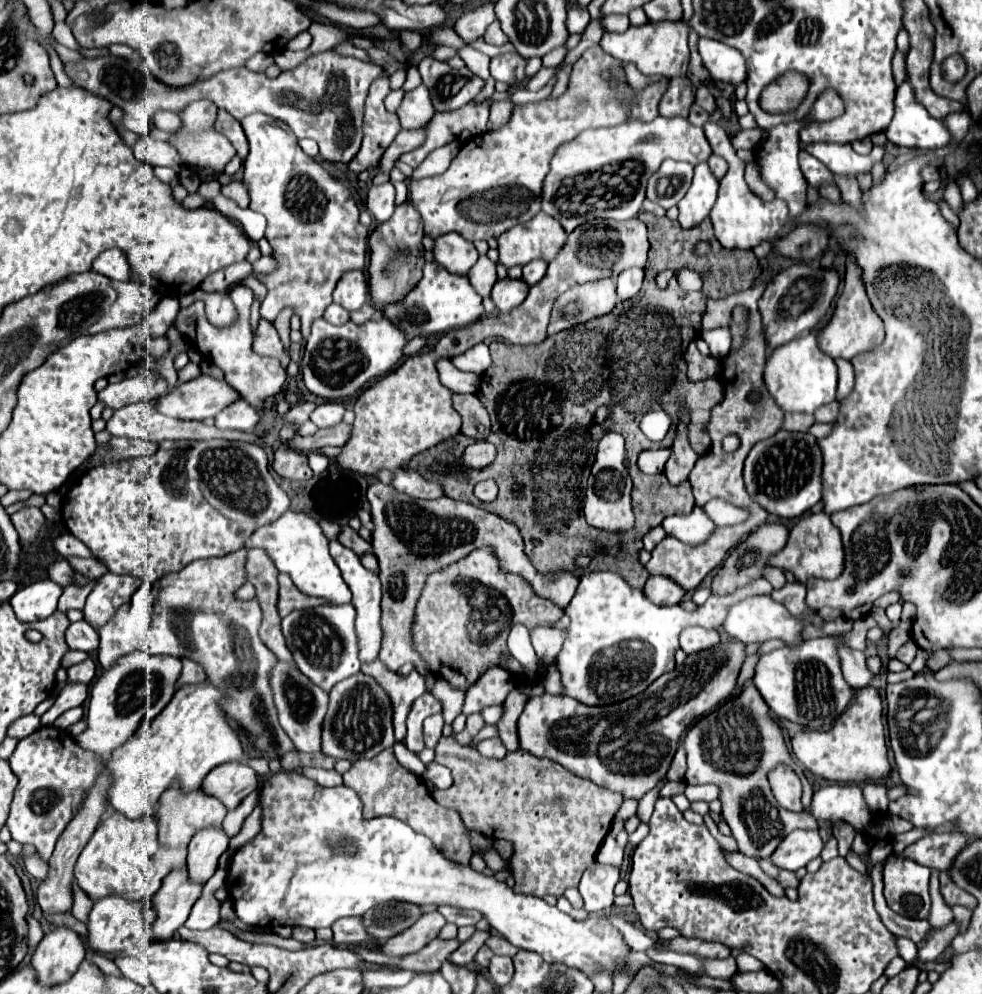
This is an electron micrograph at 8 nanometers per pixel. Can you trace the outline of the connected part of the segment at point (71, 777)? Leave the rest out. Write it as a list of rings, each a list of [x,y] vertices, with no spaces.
[[[40,726],[18,742],[8,762],[12,772],[18,776],[18,786],[14,790],[6,826],[16,842],[32,844],[42,860],[48,860],[62,830],[80,810],[90,786],[94,784],[100,760],[92,752],[82,750],[68,730]]]

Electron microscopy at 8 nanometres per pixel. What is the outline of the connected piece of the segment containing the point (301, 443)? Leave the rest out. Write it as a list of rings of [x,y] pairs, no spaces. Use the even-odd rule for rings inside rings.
[[[340,422],[338,426],[318,430],[314,436],[308,436],[308,438],[294,436],[288,442],[288,446],[294,450],[302,450],[302,452],[320,450],[324,446],[346,446],[346,440],[350,438],[350,434],[352,434],[352,426],[346,422]]]

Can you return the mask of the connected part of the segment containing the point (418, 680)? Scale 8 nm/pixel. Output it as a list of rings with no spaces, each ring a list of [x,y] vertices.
[[[380,660],[364,664],[362,672],[372,676],[386,690],[386,694],[390,694],[390,702],[394,706],[394,738],[396,742],[402,742],[406,738],[406,718],[410,714],[410,706],[418,696],[426,692],[422,676],[416,670],[412,670],[410,676],[400,678],[396,672],[390,672]]]

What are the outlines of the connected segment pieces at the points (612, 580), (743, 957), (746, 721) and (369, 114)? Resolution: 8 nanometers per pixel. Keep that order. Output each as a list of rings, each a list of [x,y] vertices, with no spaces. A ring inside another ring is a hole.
[[[606,570],[606,572],[586,572],[586,574],[580,578],[580,586],[578,586],[578,590],[576,590],[572,602],[570,602],[568,608],[566,608],[566,616],[570,618],[570,624],[568,624],[568,628],[566,628],[566,638],[564,638],[562,650],[558,652],[558,656],[556,656],[556,660],[554,660],[554,664],[556,664],[558,672],[560,672],[560,682],[562,682],[564,694],[570,696],[570,698],[574,698],[574,700],[578,700],[578,702],[582,702],[584,706],[608,706],[608,704],[622,702],[622,700],[626,700],[626,698],[632,698],[632,696],[644,692],[644,690],[646,690],[646,688],[648,688],[656,678],[660,678],[662,674],[666,674],[666,672],[670,672],[670,670],[674,668],[674,652],[678,650],[678,634],[682,632],[684,626],[698,624],[698,626],[704,626],[704,628],[720,628],[722,622],[724,622],[724,616],[726,616],[726,610],[728,610],[730,604],[740,602],[740,600],[744,600],[746,596],[754,596],[754,594],[770,594],[770,592],[772,592],[770,582],[760,578],[760,580],[752,580],[752,582],[748,582],[746,586],[738,588],[738,590],[732,592],[732,594],[726,594],[726,596],[712,594],[712,596],[706,600],[706,604],[702,604],[698,610],[694,610],[694,612],[686,612],[686,610],[684,610],[682,606],[678,606],[678,604],[676,604],[676,606],[658,606],[658,604],[650,602],[650,600],[642,594],[642,588],[634,588],[634,586],[630,586],[630,584],[628,584],[620,574],[616,574],[616,572],[608,572],[608,570]]]
[[[740,954],[738,958],[736,958],[736,962],[738,962],[738,970],[740,972],[758,972],[758,970],[762,970],[764,966],[762,966],[762,962],[758,962],[754,956],[750,956],[750,954]]]
[[[748,682],[736,696],[726,700],[724,706],[714,708],[694,726],[690,726],[682,744],[688,760],[688,772],[684,780],[688,784],[720,786],[718,800],[722,802],[722,818],[730,826],[742,854],[752,858],[770,858],[778,842],[782,842],[790,832],[818,830],[818,822],[810,814],[798,814],[782,808],[770,790],[768,772],[778,764],[786,764],[802,780],[802,804],[810,806],[812,802],[812,786],[802,768],[790,758],[784,736],[752,682]]]
[[[388,76],[376,80],[370,86],[366,97],[366,110],[364,110],[364,140],[362,148],[356,158],[348,164],[352,172],[364,172],[370,166],[378,166],[382,154],[392,144],[396,134],[400,132],[400,122],[396,114],[386,112],[384,98],[388,96]]]

